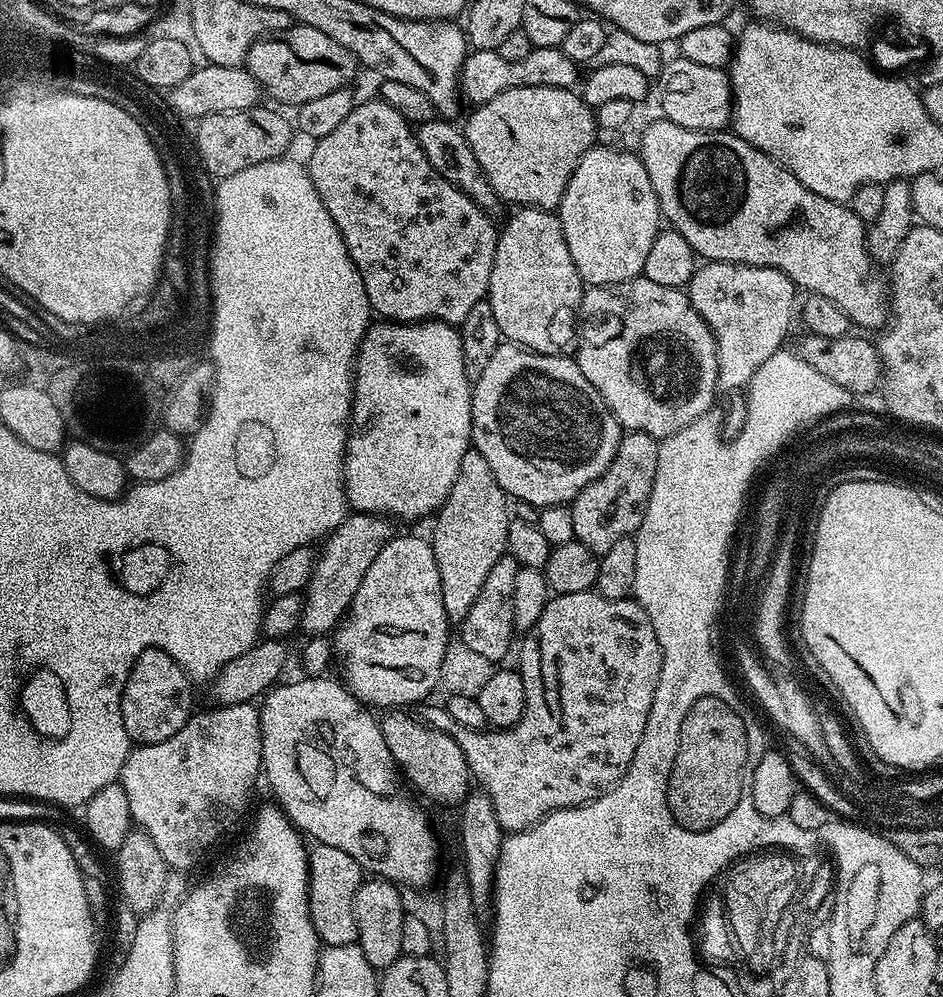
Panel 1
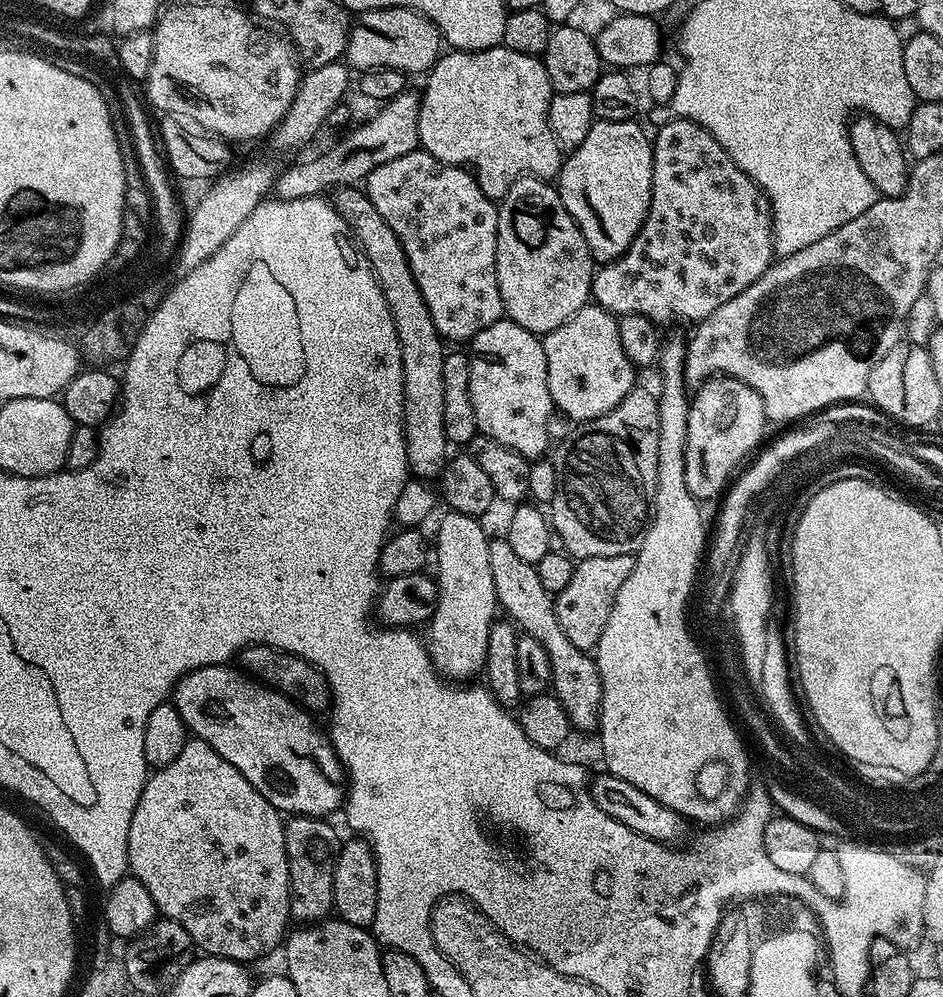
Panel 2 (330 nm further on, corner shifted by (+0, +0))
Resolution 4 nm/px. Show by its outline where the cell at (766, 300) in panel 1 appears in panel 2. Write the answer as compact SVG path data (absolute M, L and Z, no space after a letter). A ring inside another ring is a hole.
M713 378L699 385L688 406L688 433L684 451L686 486L696 501L712 500L725 491L726 485L733 479L732 471L752 451L751 456L757 451L756 443L764 436L764 424L764 403L749 384L731 378Z

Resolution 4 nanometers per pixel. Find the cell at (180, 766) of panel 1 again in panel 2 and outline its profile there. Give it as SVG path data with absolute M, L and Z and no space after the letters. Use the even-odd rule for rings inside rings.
M189 739L182 754L178 754L178 758L174 758L174 762L170 762L170 766L157 768L149 775L142 794L138 798L134 818L130 818L128 867L131 875L140 880L142 886L146 886L146 890L150 890L150 898L154 898L157 909L167 919L181 924L186 930L186 934L190 934L193 945L197 949L200 948L201 953L209 956L221 956L227 960L249 962L248 960L256 960L259 956L266 955L276 943L277 947L289 931L288 859L284 841L284 820L281 813L277 812L270 801L262 798L262 794L257 788L250 786L250 782L246 782L243 774L234 766L230 766L230 762L226 762L226 758L222 758L222 754L218 754L210 745L201 740Z

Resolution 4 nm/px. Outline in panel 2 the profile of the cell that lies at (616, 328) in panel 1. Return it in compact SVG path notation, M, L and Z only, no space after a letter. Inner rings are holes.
M589 302L558 330L543 333L550 398L555 411L565 412L572 422L593 420L614 410L637 383L637 369L622 350L619 326L613 313Z

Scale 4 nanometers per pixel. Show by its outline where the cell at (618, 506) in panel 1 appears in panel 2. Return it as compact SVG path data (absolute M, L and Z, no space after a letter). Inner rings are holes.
M633 387L614 410L577 423L556 448L558 490L550 505L550 524L564 543L563 551L573 558L632 554L648 533L658 486L660 402L640 387Z

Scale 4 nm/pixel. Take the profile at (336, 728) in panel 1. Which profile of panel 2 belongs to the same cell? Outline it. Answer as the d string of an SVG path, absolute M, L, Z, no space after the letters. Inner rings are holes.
M215 664L214 666L206 666L194 670L190 674L186 674L176 683L174 691L171 693L171 703L176 705L178 714L182 718L182 722L188 727L189 733L195 739L206 742L218 754L222 754L222 758L226 758L226 762L230 762L230 766L234 766L246 778L246 782L250 782L250 786L254 786L262 794L262 798L266 798L275 806L277 812L281 814L291 814L294 816L319 816L321 818L331 817L331 812L341 807L346 799L346 773L344 767L340 765L340 759L336 757L336 751L332 748L332 742L327 735L319 728L313 718L300 704L295 700L289 699L276 689L268 687L268 685L257 682L255 679L249 678L243 671L235 672L232 666L228 664Z

